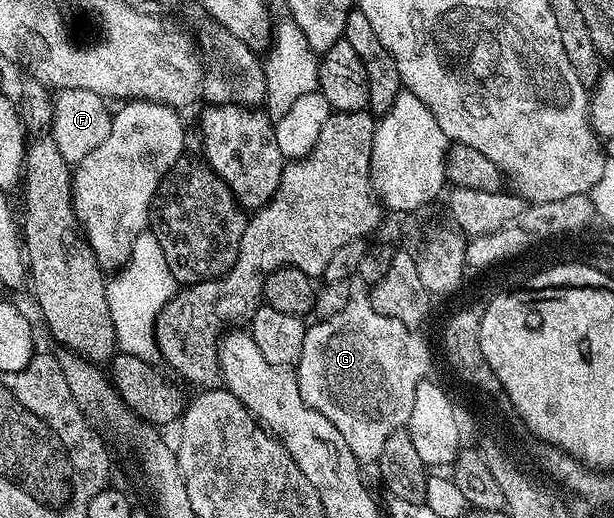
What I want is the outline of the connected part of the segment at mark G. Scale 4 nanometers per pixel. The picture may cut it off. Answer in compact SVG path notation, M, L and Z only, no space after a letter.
M353 299L338 311L338 315L313 322L304 330L304 350L298 362L302 399L342 431L350 451L357 455L379 455L386 439L407 426L410 411L414 411L414 391L418 383L425 380L425 351L420 341L413 337L416 329L398 323L398 319L390 319L390 315L382 315L368 299Z

